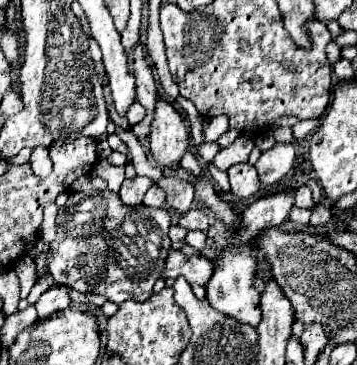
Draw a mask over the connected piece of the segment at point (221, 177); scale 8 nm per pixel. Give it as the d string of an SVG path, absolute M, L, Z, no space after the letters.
M212 162L209 163L208 166L209 174L213 177L213 179L217 182L222 191L228 192L230 191L229 179L226 172L219 171Z

